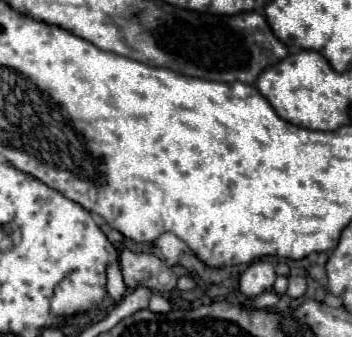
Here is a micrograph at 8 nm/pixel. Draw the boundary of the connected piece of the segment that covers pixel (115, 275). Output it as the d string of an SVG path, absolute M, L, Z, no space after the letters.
M111 264L107 268L107 292L109 296L119 302L123 296L125 296L125 282L123 282L123 276L121 276L121 268L119 264Z

